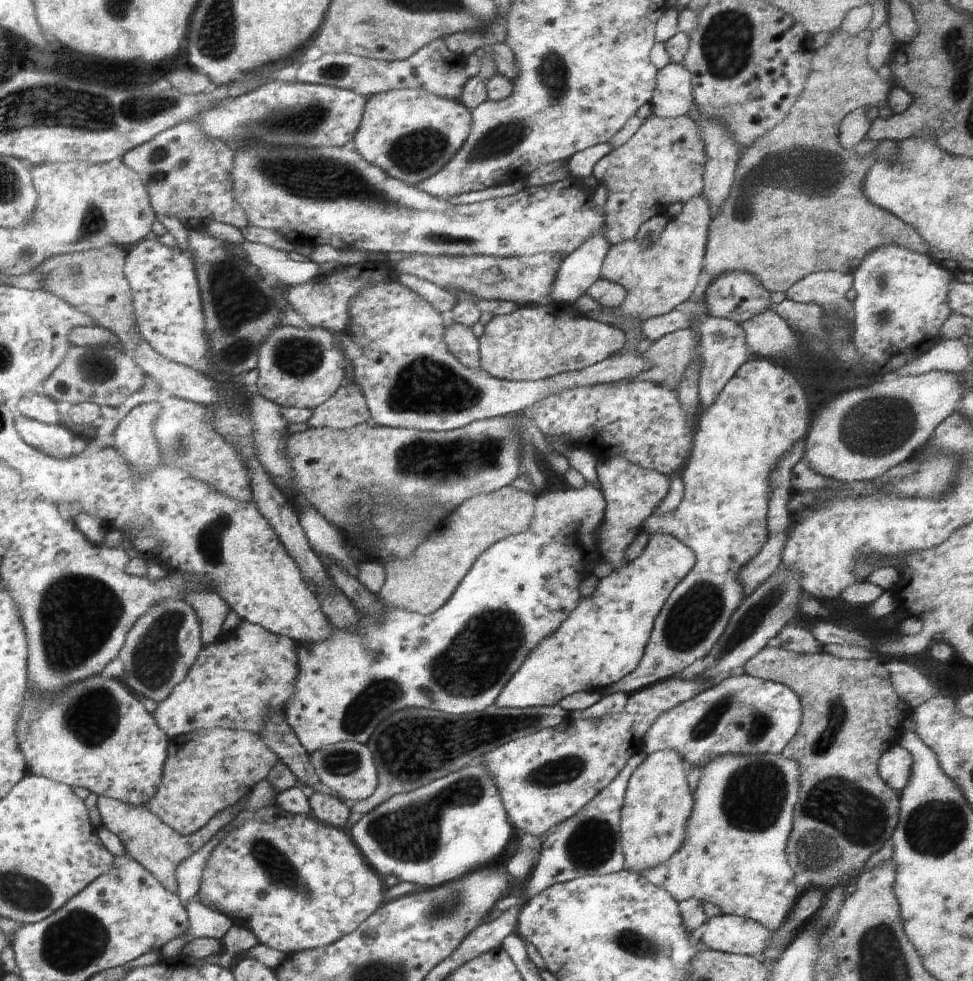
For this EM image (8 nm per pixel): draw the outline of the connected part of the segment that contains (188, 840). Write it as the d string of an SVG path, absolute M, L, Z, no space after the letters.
M100 795L97 799L97 810L102 820L101 826L118 836L122 846L124 846L125 853L136 859L138 863L141 863L150 874L154 874L154 878L166 890L177 894L176 868L178 868L178 864L182 860L186 860L190 854L198 852L210 838L214 838L226 824L229 824L230 820L238 812L242 812L238 807L240 804L241 802L239 801L230 806L230 808L220 810L220 812L214 814L213 818L210 818L210 821L201 830L188 835L180 834L172 826L162 822L162 818L158 814L154 814L152 810L149 810L146 805L134 806L134 804L122 802L122 800L115 800L114 798Z

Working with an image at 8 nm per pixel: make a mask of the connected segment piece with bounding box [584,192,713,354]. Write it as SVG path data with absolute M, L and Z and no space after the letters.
M703 192L684 202L681 212L671 217L669 225L662 230L660 238L654 244L644 246L637 236L609 248L604 258L601 278L620 283L626 290L626 297L622 306L604 307L604 310L592 310L584 315L594 321L614 324L626 330L626 345L618 354L641 351L643 346L640 342L644 338L644 332L640 328L640 322L666 315L681 302L693 298L694 290L697 290L704 272L705 250L708 247L712 218L710 202Z

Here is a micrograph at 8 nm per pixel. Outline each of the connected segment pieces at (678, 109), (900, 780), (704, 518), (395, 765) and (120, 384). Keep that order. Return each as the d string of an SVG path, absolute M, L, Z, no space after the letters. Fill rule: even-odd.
M670 63L660 69L657 90L653 95L652 111L661 118L687 115L695 108L691 74L682 64Z
M896 740L890 741L878 762L878 772L892 790L902 793L912 776L912 754L901 748Z
M753 356L742 364L729 384L718 394L714 404L700 412L695 424L693 450L690 450L689 460L680 473L684 482L682 502L670 514L650 514L642 527L648 536L664 532L690 546L696 552L696 564L672 590L657 615L641 664L628 677L608 686L612 693L622 692L630 696L642 688L666 681L696 660L705 658L717 645L734 612L746 598L738 574L770 537L770 472L774 466L778 466L778 462L782 462L782 456L798 440L805 440L810 422L809 405L803 388L790 370L779 366L774 360Z
M491 705L482 711L482 714L462 716L450 716L422 708L402 710L402 714L394 714L394 718L390 714L390 717L378 724L377 730L374 730L365 745L370 748L376 764L376 790L369 798L350 804L350 811L354 818L367 814L382 802L388 801L394 794L412 792L428 784L430 780L458 771L460 766L469 765L474 758L480 758L486 752L508 744L510 740L524 738L544 728L554 728L565 719L569 719L569 712L559 705L542 708L501 708ZM408 720L430 720L430 730L426 730L424 724Z
M114 344L95 349L72 345L64 362L58 366L54 374L50 374L41 392L50 394L50 398L54 398L56 402L69 402L72 405L93 403L116 408L142 388L145 378L144 372L138 363L130 358L129 352L118 350Z

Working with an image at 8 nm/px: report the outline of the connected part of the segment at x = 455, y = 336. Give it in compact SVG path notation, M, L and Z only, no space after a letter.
M457 323L446 327L445 343L458 362L462 362L472 370L479 370L479 342L474 336L472 328L466 328L464 324Z

